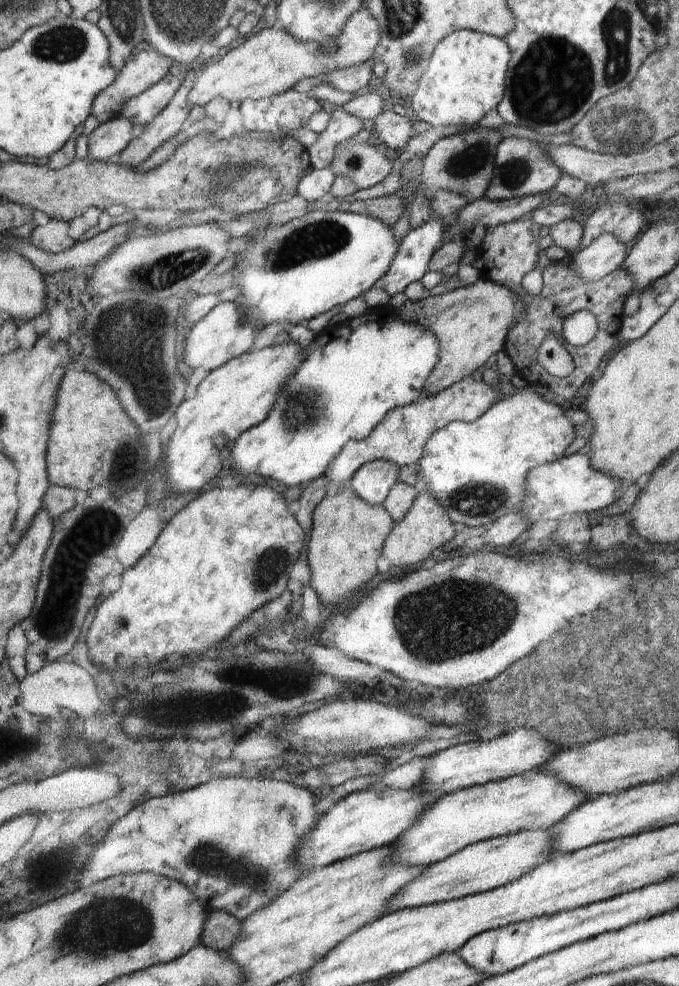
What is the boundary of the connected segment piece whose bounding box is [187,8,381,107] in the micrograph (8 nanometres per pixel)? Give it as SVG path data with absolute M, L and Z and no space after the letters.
M361 8L347 18L344 26L340 36L337 36L336 42L328 45L335 46L335 48L326 52L323 51L323 46L320 43L309 43L295 39L292 35L289 35L288 31L278 25L263 29L253 36L247 36L243 44L232 48L217 61L208 62L205 66L202 66L198 78L187 96L189 106L208 104L208 100L216 97L224 97L230 102L234 102L234 100L240 102L244 98L252 98L252 100L268 98L289 91L302 79L324 75L336 69L347 69L369 61L381 37L376 19L372 18L367 8Z

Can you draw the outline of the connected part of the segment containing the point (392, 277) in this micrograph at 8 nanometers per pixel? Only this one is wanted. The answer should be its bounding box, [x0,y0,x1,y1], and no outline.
[382,217,447,296]

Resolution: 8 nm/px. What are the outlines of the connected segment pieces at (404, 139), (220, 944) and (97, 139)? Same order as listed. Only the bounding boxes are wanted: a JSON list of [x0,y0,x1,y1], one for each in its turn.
[[371,108,412,151],[200,910,243,953],[88,116,136,162]]

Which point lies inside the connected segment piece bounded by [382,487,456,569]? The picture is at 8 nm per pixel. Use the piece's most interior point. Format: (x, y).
(426, 526)

